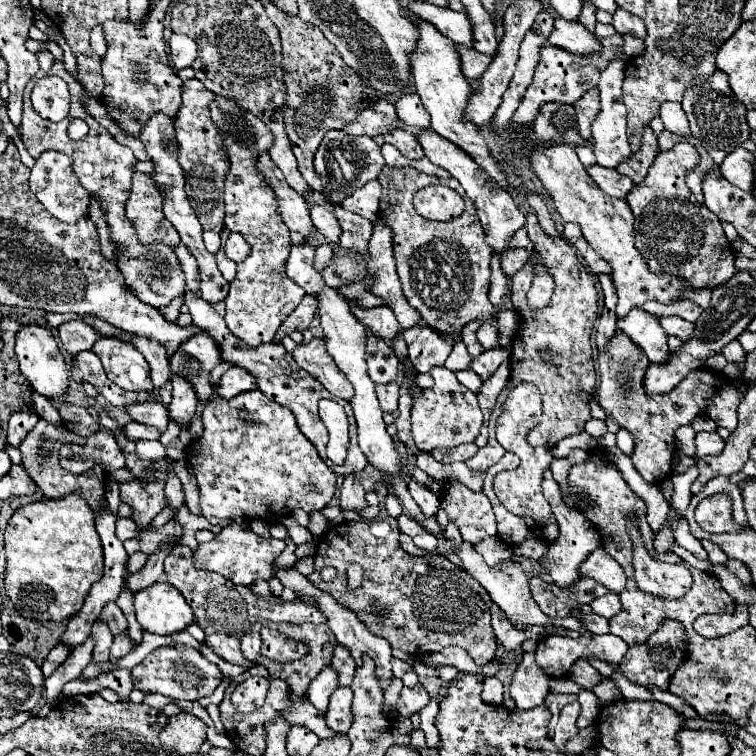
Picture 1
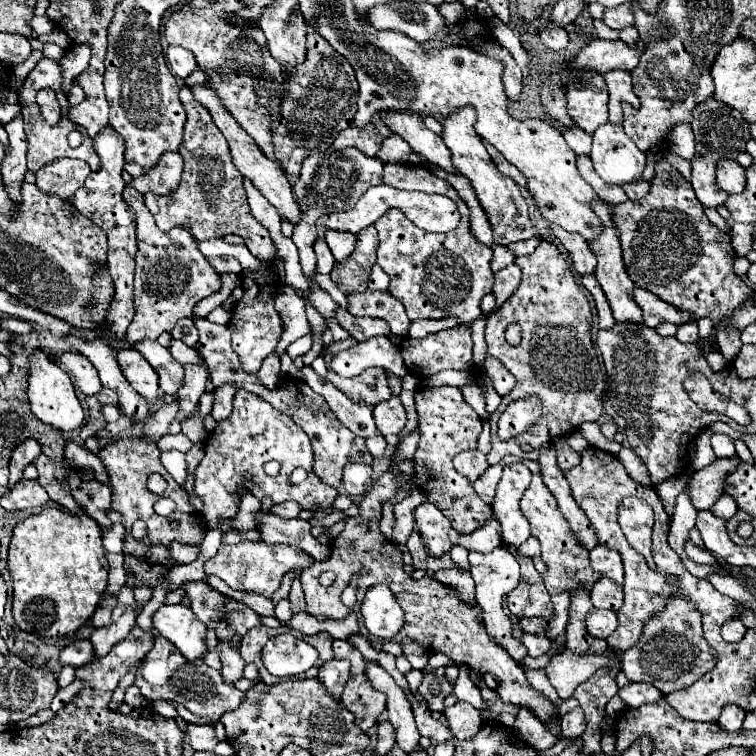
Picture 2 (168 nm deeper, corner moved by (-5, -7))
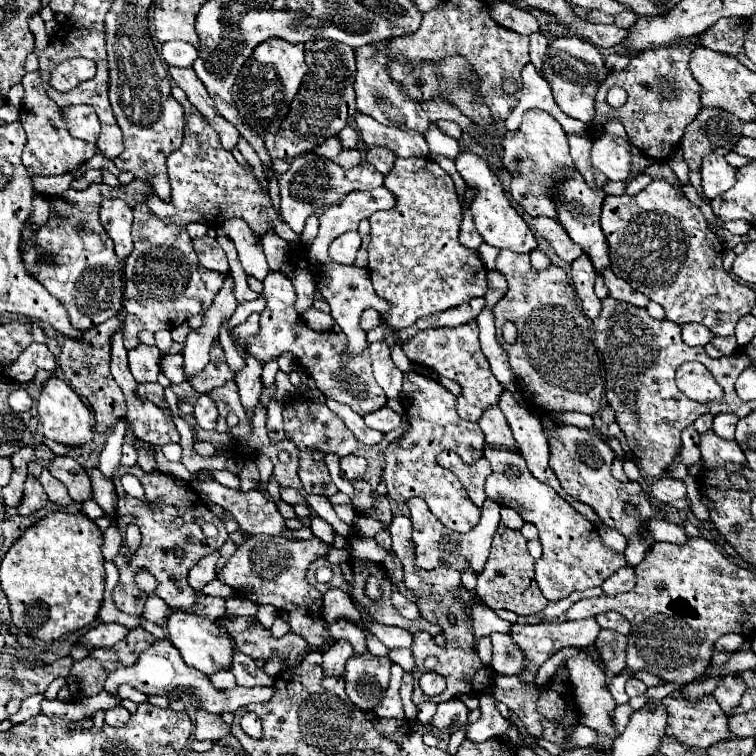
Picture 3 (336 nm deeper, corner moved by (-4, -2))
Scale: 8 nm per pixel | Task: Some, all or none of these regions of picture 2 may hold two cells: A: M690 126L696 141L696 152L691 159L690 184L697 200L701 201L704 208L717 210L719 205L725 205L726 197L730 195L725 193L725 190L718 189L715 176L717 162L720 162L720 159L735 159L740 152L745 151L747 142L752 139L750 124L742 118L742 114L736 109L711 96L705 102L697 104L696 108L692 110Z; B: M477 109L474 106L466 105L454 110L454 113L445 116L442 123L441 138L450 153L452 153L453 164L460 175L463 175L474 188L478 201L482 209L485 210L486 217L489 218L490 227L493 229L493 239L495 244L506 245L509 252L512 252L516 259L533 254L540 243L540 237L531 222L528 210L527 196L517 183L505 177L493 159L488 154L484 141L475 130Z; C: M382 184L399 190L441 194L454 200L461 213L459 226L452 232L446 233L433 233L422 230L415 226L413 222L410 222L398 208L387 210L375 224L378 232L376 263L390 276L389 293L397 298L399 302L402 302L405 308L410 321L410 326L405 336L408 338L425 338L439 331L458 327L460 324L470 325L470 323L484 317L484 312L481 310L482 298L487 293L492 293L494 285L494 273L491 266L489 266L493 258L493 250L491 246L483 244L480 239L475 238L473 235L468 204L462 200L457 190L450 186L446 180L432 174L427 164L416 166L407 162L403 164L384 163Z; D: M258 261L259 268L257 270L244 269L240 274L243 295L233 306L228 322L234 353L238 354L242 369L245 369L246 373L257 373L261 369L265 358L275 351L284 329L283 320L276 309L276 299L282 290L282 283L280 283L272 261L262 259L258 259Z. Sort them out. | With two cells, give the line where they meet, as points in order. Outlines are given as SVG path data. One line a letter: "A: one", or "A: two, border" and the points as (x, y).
A: one
B: two, border (536, 235), (533, 234), (525, 239), (510, 241), (506, 245)
C: two, border (410, 321), (418, 318), (441, 319), (453, 316), (460, 323)
D: one

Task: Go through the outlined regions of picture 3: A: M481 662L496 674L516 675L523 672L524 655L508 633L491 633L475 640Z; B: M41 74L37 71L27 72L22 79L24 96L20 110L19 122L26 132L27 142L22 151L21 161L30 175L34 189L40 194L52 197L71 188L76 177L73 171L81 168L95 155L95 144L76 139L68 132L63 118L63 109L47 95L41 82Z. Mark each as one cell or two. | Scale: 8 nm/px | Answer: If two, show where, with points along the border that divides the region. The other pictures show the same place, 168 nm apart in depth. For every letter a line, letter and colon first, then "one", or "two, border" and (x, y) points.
A: two, border (489, 636), (491, 651), (491, 666)
B: two, border (72, 174), (70, 172), (45, 176), (35, 174), (31, 177)

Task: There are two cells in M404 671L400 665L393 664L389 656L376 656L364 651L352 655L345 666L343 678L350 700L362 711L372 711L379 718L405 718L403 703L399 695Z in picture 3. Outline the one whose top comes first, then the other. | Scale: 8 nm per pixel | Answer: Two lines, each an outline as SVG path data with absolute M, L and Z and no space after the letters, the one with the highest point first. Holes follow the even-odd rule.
M364 651L352 655L343 678L350 700L362 711L372 711L386 694L393 662L389 656L376 656Z
M392 664L391 676L386 694L380 703L374 707L373 712L379 718L405 718L403 703L399 695L404 671L400 665Z

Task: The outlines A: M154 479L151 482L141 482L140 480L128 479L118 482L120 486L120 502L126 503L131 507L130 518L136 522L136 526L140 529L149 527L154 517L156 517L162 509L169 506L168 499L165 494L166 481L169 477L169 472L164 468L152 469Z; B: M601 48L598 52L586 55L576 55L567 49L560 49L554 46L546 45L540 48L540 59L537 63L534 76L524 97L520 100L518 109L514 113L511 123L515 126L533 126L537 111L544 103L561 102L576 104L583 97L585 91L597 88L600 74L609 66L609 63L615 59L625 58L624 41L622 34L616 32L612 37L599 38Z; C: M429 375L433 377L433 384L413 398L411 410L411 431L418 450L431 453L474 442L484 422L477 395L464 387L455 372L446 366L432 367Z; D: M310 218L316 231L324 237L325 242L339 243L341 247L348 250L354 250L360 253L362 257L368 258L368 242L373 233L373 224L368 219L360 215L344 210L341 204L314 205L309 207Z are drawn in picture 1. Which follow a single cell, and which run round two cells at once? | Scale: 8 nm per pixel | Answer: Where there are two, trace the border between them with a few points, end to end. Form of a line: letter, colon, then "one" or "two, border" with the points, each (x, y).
A: one
B: one
C: one
D: two, border (331, 206), (333, 215), (341, 230), (339, 242)

